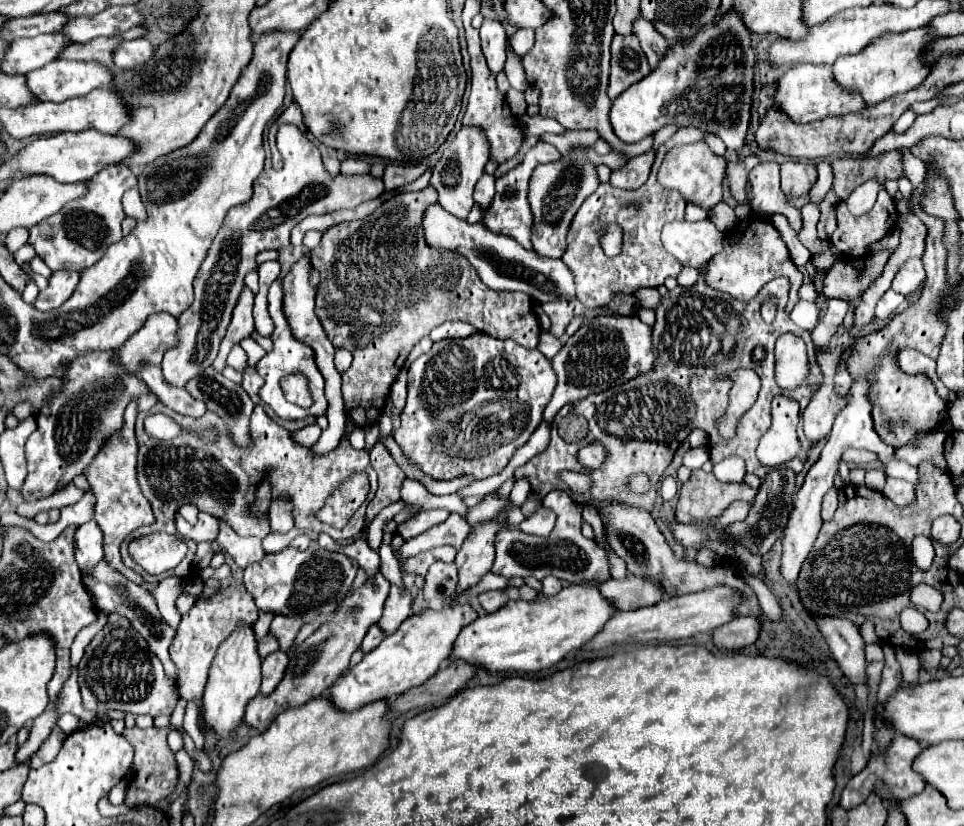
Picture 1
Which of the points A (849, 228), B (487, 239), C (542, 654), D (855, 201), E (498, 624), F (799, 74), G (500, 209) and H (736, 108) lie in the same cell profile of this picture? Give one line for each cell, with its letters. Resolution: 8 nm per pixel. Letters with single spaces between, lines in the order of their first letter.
A
B
C E
D
F
G
H

